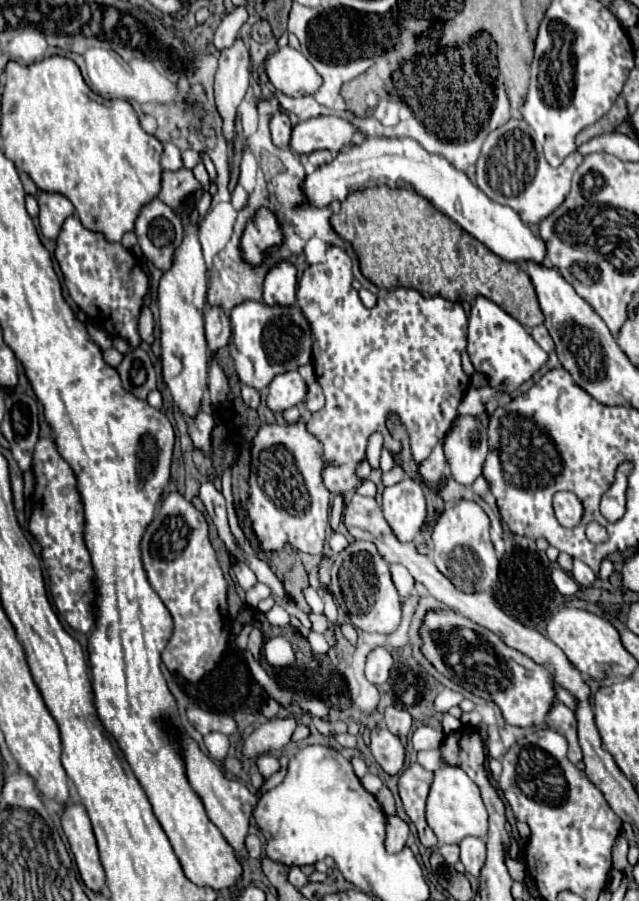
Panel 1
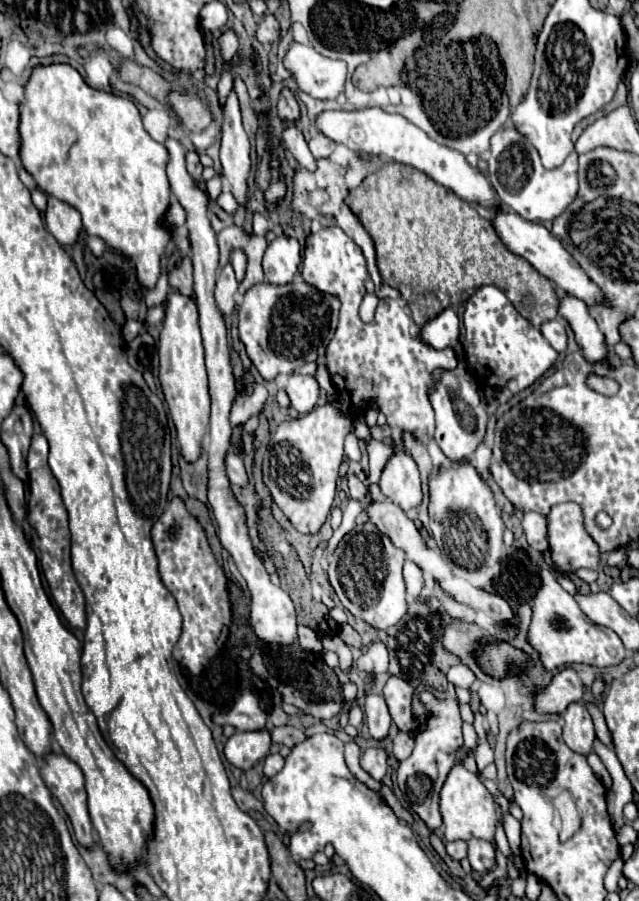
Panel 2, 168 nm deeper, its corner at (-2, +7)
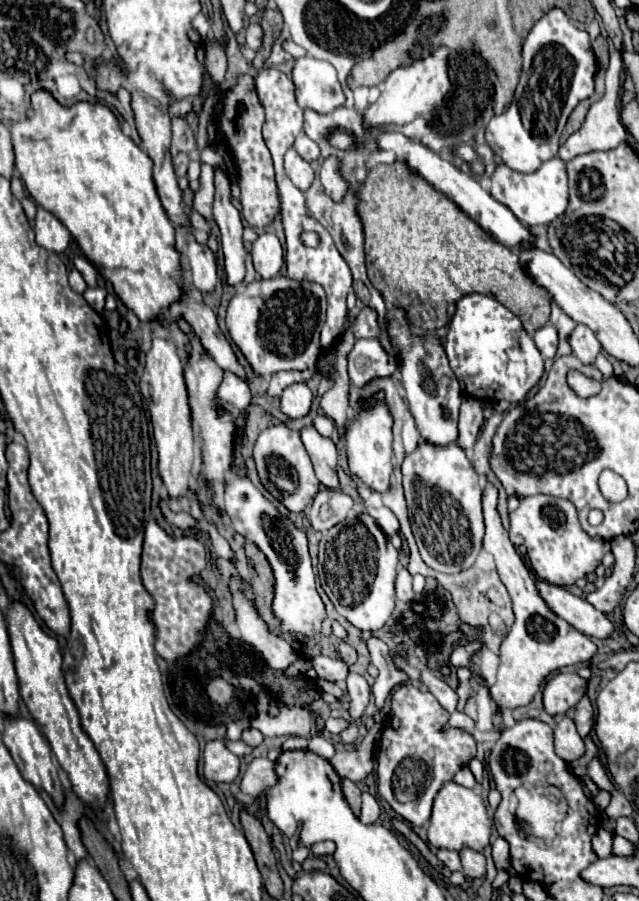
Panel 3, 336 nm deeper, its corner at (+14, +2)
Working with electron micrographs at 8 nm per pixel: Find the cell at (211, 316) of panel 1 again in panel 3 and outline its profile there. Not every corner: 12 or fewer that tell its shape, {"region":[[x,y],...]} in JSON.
{"region":[[176,228],[176,249],[185,278],[200,292],[218,284],[214,254]]}

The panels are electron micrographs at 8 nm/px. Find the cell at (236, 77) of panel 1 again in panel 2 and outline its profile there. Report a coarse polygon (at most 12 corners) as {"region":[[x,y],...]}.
{"region":[[234,91],[224,107],[220,161],[238,205],[248,205],[250,143]]}

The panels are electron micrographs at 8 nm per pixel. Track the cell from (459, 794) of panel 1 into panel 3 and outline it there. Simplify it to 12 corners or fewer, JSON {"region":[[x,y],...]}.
{"region":[[448,780],[428,826],[434,848],[484,850],[482,798]]}

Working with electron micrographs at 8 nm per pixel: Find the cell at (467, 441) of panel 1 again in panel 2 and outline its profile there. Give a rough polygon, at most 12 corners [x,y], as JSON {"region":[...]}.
{"region":[[466,361],[436,369],[436,441],[464,459],[484,441],[486,409]]}

